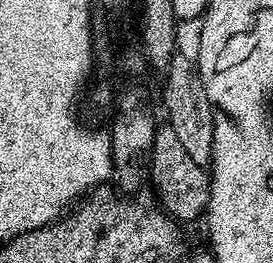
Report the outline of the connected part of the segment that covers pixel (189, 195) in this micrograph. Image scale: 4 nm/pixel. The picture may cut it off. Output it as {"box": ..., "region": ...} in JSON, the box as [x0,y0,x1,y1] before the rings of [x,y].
{"box":[149,122,211,221],"region":[[[163,122],[156,127],[153,146],[149,153],[149,184],[155,187],[158,207],[176,221],[195,220],[207,211],[211,178],[207,168],[199,168],[193,157],[185,151],[183,144],[170,124]]]}

